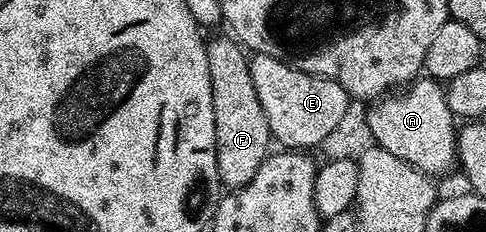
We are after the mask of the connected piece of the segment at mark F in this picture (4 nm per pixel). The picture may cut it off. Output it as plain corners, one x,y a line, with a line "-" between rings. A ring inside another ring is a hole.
226,37
207,42
207,59
213,88
217,172
220,183
232,191
240,190
253,180
253,176
257,176
261,164
272,153
273,139
261,100
257,100
257,88
253,88
253,76
249,76
248,51
234,37

